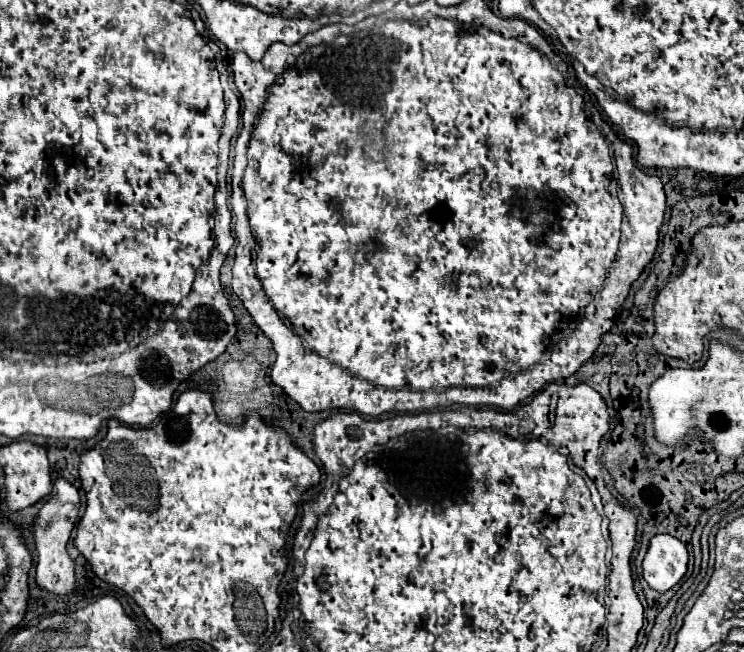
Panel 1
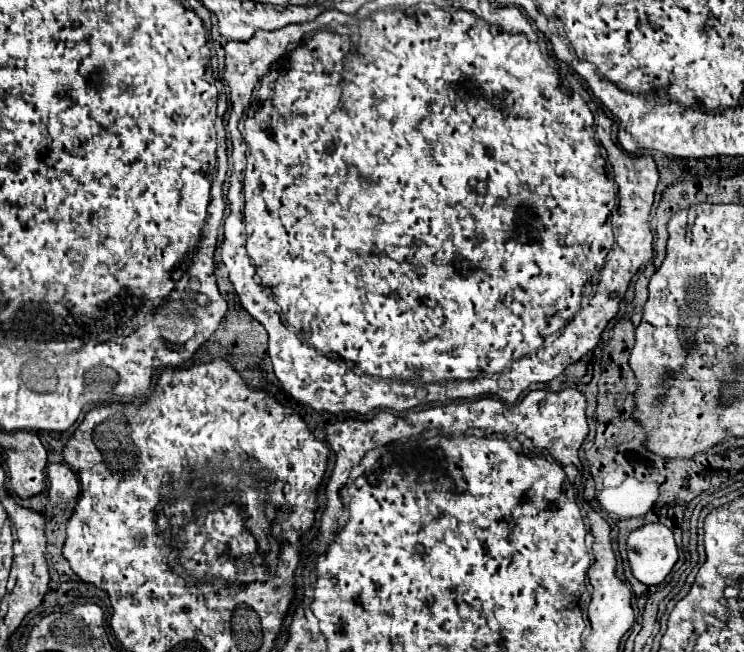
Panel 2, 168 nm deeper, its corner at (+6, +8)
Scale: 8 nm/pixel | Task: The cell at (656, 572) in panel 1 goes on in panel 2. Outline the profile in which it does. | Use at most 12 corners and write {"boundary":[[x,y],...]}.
{"boundary":[[646,524],[626,540],[636,580],[660,584],[678,560],[674,534]]}

